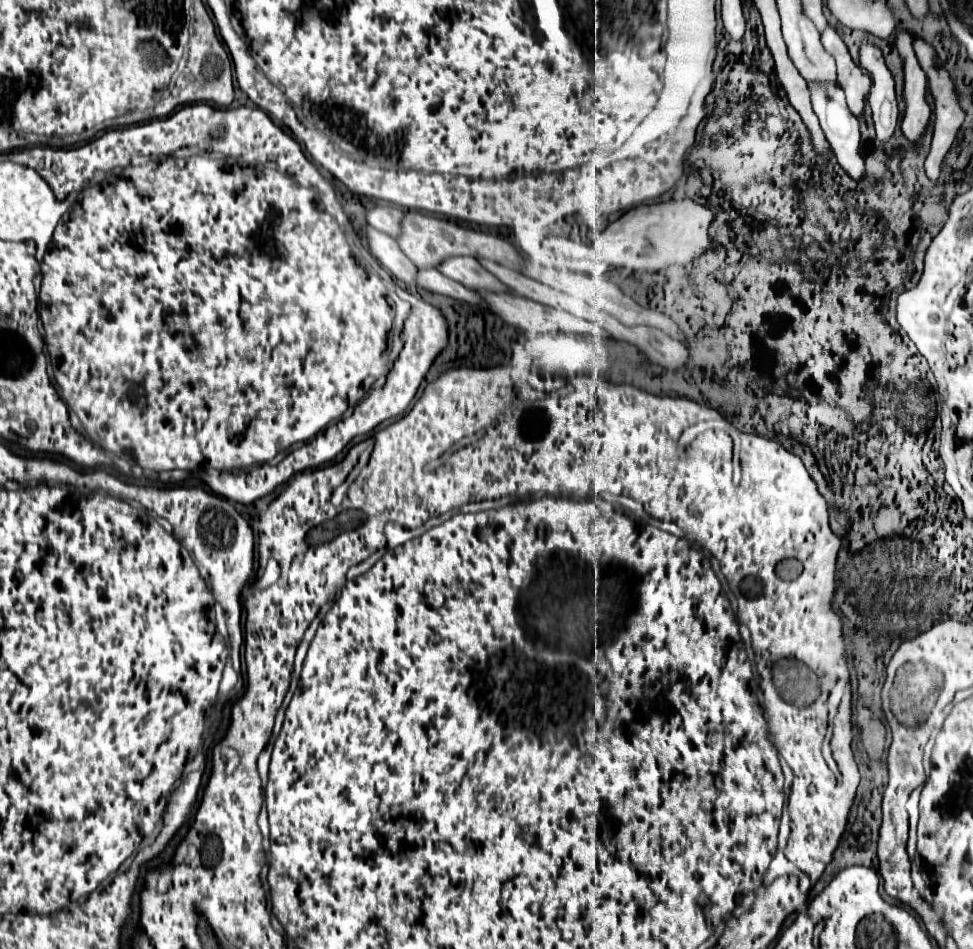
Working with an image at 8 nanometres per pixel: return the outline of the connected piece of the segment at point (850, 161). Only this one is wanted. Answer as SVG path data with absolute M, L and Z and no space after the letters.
M808 82L808 86L812 92L814 112L816 112L820 126L834 150L838 164L844 168L844 172L852 180L862 180L866 176L866 166L864 166L864 158L860 156L860 124L858 124L858 118L848 110L842 88L838 88L838 86L834 88L834 84L816 84L816 82Z

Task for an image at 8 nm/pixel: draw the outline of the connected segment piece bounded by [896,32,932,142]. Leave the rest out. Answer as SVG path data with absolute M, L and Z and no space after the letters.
M898 32L896 46L904 58L904 98L906 116L902 120L902 132L908 140L920 142L932 116L932 108L926 102L926 74L922 72L914 48L912 36L908 32Z

